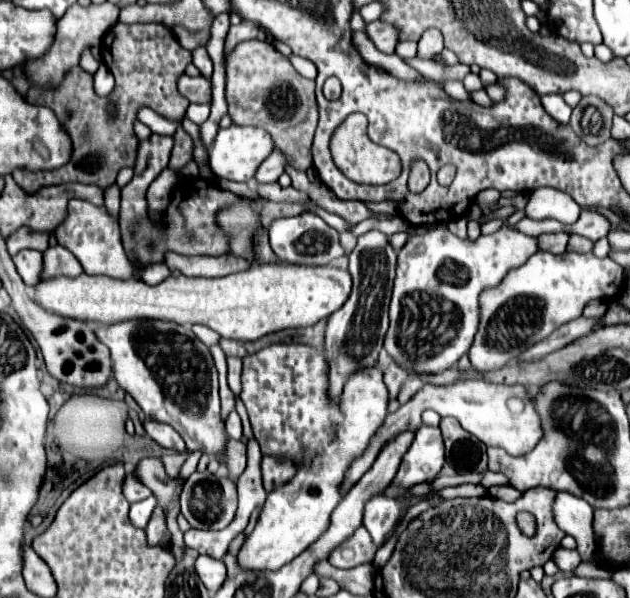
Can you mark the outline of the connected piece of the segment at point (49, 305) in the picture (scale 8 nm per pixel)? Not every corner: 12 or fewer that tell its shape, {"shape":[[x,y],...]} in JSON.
{"shape":[[263,263],[215,279],[55,277],[61,317],[201,323],[255,341],[347,301],[331,265]]}

